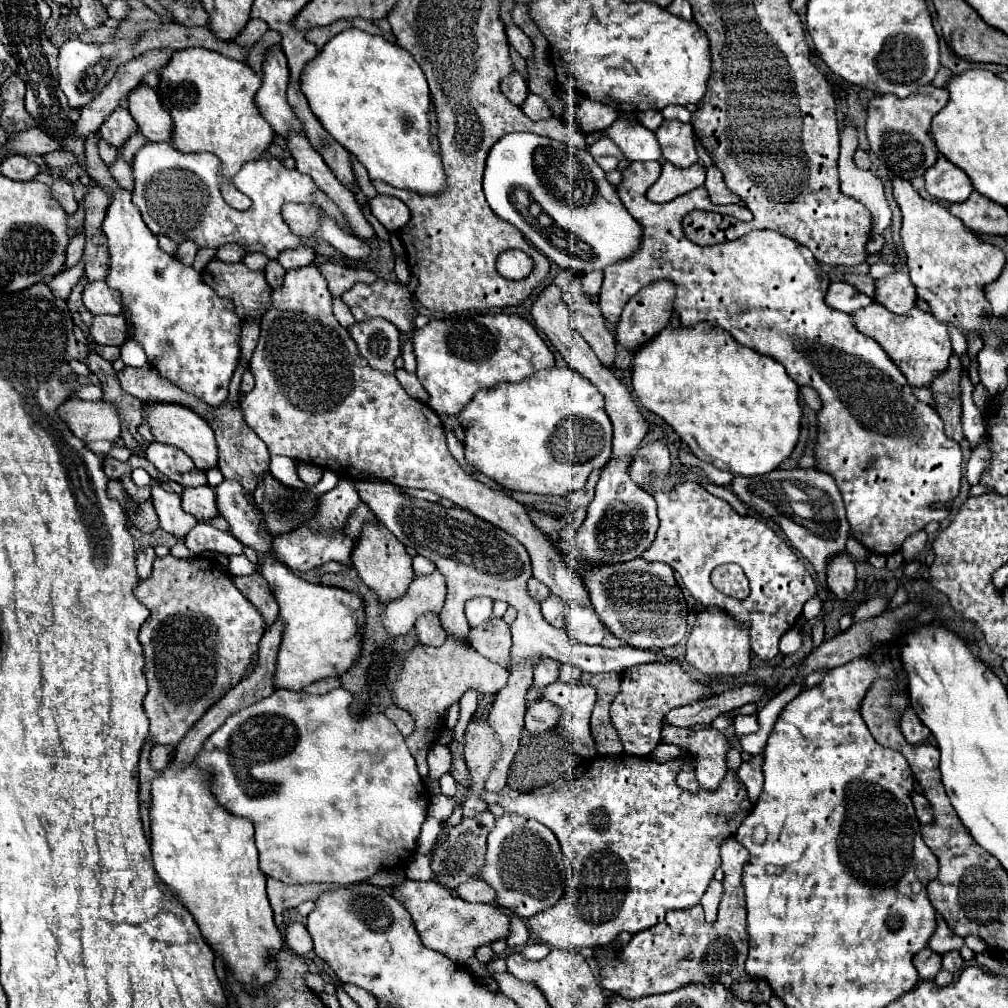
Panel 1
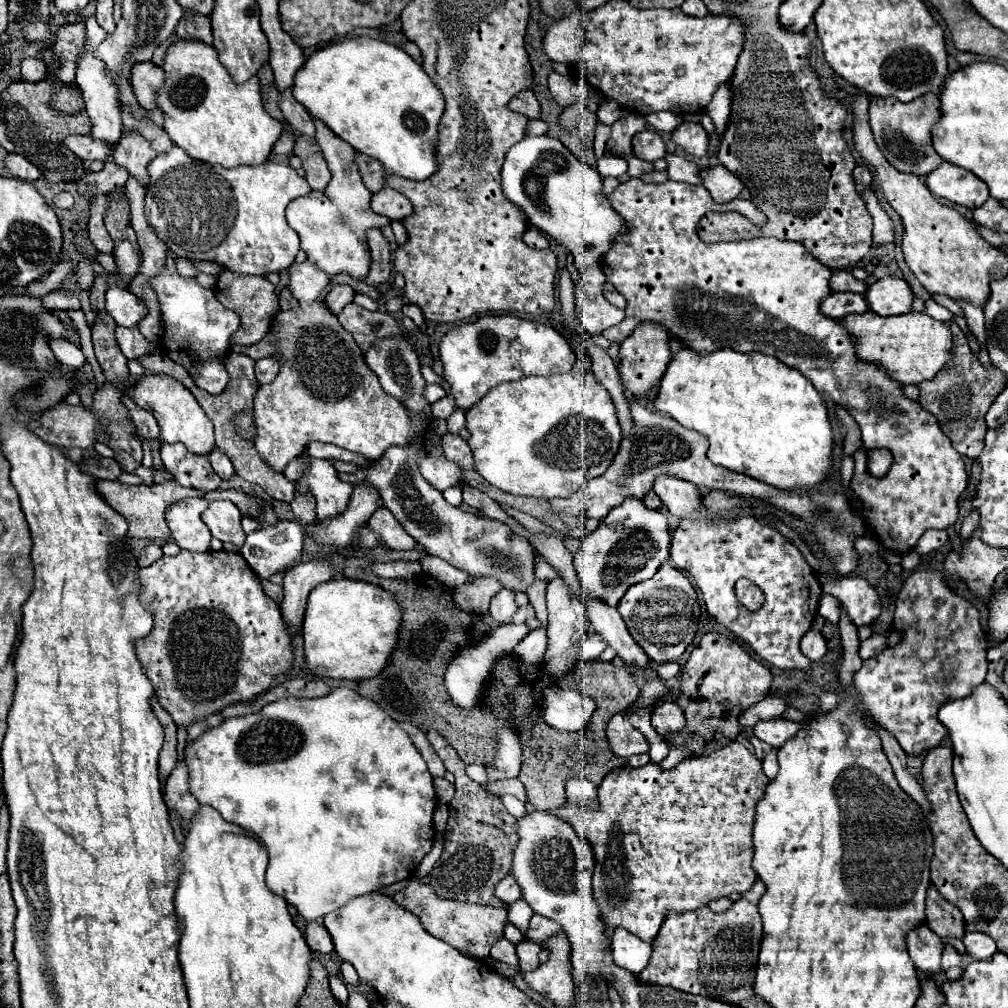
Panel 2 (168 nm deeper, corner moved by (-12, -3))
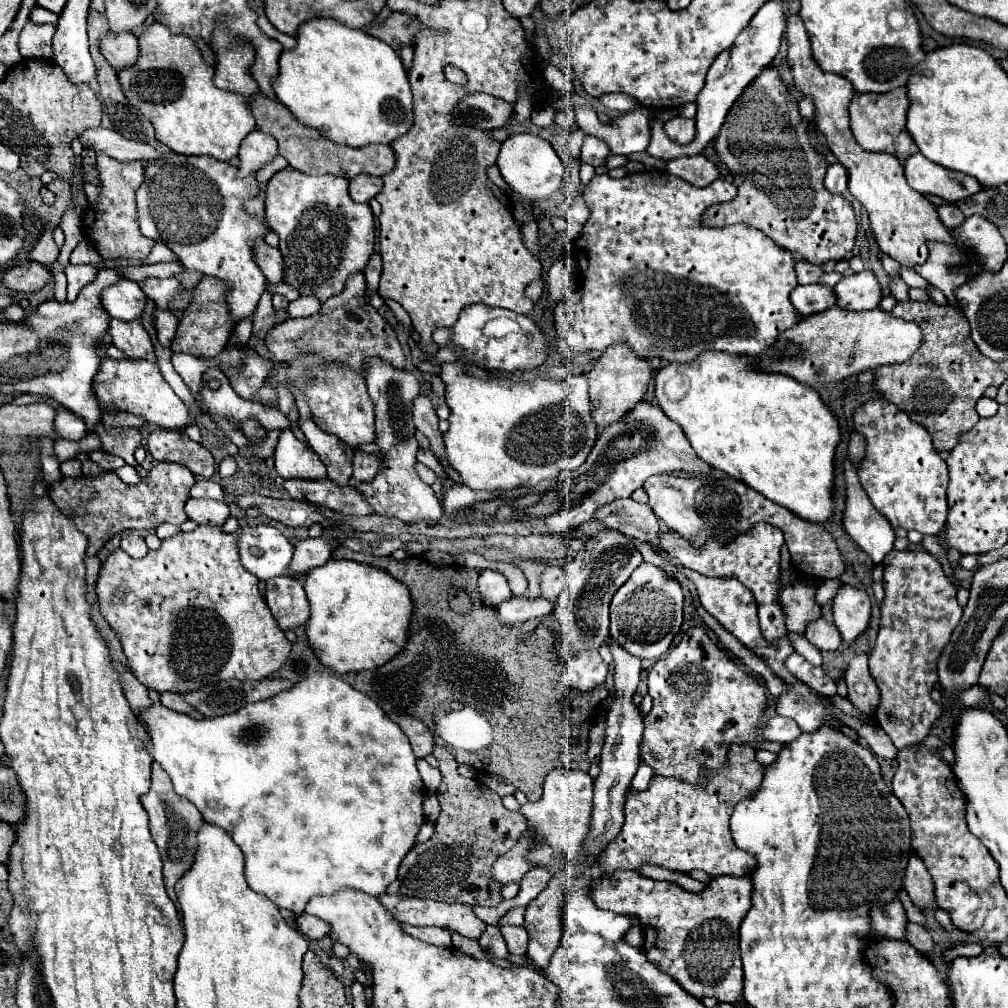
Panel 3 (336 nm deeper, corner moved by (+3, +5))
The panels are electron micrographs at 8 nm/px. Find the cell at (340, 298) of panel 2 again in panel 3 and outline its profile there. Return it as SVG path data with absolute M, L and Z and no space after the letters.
M311 295L311 297L299 297L299 299L295 299L295 301L289 303L287 315L289 315L291 319L311 317L311 315L315 315L315 313L319 311L319 307L321 307L321 303L317 301L317 297L315 297L315 299L313 299L313 295Z

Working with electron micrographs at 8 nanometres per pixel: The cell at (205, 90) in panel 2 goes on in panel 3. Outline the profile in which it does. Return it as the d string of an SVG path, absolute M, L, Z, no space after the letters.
M149 25L139 37L139 59L133 67L117 71L129 105L137 107L155 127L159 143L181 155L209 155L219 161L231 161L245 135L255 129L249 107L237 93L213 85L213 67L209 67L199 49L187 35L171 35L161 25Z

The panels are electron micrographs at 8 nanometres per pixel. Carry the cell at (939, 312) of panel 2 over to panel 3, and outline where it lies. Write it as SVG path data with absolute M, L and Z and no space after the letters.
M895 277L891 283L891 297L895 297L897 301L907 301L909 299L907 291L909 291L909 287L899 277Z

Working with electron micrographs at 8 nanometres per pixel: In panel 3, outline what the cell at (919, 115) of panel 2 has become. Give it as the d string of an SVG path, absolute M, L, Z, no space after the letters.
M897 87L887 93L855 93L849 105L851 115L851 131L861 147L867 151L885 151L895 155L899 161L905 161L909 155L917 153L917 145L905 129L905 117L909 109L909 99L905 95L905 87Z

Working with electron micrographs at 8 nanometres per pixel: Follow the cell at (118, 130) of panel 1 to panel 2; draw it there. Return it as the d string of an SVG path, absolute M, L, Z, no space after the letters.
M126 131L112 153L114 161L128 169L142 185L148 185L146 165L156 157L156 151L150 147L150 141L144 139L138 131Z

